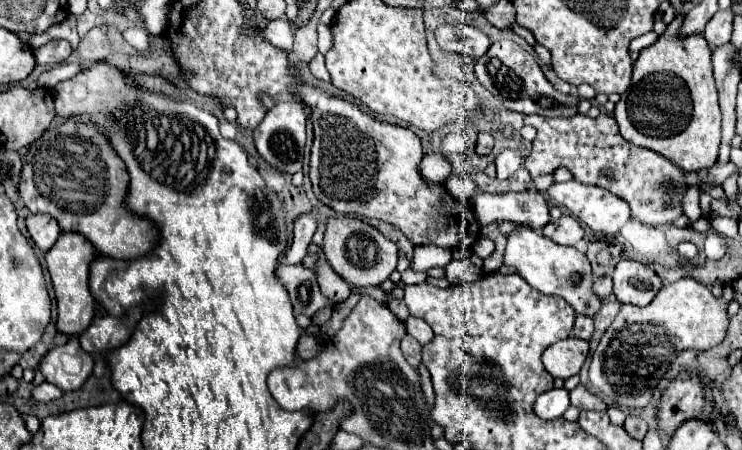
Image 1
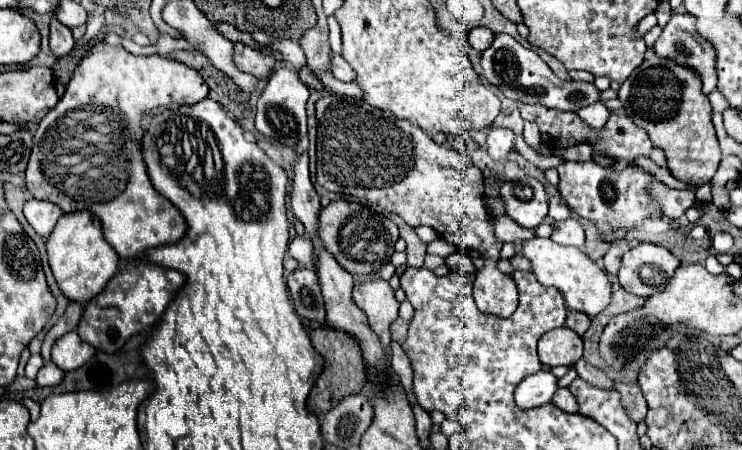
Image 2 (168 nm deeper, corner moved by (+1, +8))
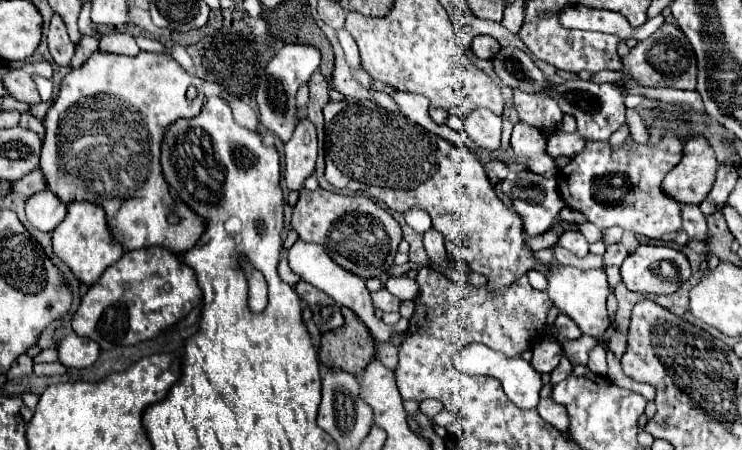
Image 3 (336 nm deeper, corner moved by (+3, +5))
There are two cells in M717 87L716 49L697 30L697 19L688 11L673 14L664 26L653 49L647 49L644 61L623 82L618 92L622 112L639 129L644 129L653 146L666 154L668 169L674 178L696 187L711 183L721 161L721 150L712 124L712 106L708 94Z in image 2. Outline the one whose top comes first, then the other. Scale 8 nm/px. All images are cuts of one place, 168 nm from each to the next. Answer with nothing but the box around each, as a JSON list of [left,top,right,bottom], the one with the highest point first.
[[653,11,717,95],[618,49,721,187]]

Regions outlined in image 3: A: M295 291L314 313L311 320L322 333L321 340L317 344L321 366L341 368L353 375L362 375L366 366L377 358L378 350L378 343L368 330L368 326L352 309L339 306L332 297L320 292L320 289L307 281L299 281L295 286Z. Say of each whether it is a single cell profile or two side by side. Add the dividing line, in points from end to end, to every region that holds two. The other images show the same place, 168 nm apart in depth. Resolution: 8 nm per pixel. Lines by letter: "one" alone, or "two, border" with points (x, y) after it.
A: two, border (341, 306), (340, 316), (343, 319), (343, 324), (336, 331), (331, 330), (322, 334)

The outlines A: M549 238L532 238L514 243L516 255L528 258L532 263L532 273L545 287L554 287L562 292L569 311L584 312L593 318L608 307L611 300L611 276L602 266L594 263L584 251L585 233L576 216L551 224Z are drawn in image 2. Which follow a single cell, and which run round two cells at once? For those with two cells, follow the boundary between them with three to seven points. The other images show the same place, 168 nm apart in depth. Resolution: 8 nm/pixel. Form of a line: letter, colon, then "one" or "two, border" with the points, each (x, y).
A: two, border (549, 238), (562, 245), (576, 245), (582, 248)

